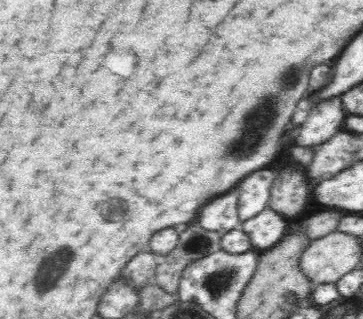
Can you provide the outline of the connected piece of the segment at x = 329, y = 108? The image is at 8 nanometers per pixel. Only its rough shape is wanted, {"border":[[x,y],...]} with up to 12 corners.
{"border":[[341,96],[318,99],[298,126],[298,145],[344,130]]}

